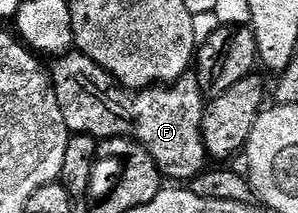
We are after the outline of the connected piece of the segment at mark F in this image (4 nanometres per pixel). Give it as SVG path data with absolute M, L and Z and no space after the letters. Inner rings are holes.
M72 50L58 58L51 70L53 92L61 106L63 121L74 135L102 139L134 139L159 165L162 176L191 181L207 167L203 119L206 97L199 89L196 74L186 73L171 85L146 87L138 93L121 86L91 57Z

